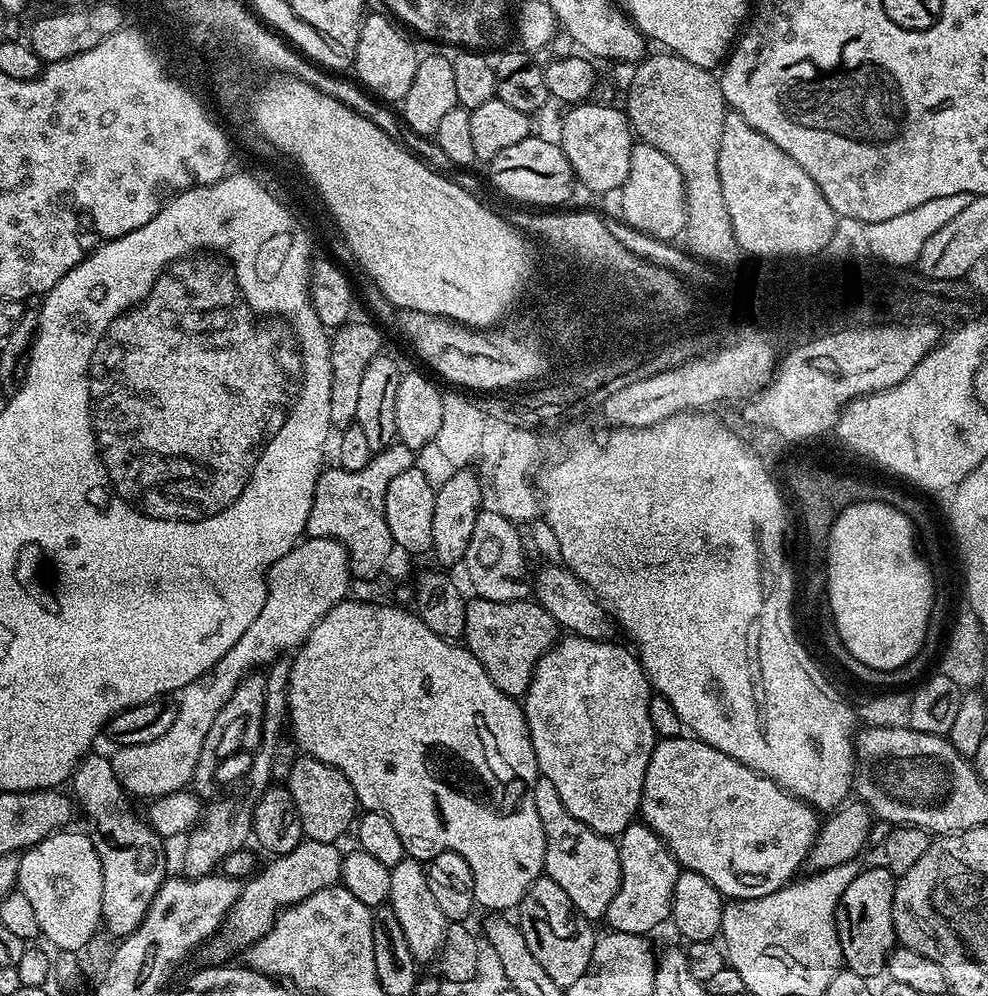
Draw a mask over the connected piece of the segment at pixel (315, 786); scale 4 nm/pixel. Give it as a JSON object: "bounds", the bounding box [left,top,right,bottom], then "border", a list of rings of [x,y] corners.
{"bounds":[286,754,358,844],"border":[[[300,754],[293,764],[286,787],[290,798],[294,798],[294,806],[298,806],[298,818],[307,839],[336,844],[347,832],[349,835],[358,816],[358,801],[346,774],[326,762],[315,760],[313,756]]]}

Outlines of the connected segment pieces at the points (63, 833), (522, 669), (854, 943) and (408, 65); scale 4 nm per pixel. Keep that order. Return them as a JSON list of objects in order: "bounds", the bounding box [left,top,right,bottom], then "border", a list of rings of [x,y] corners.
[{"bounds":[16,830,102,953],"border":[[[61,830],[52,833],[33,848],[20,856],[20,869],[16,875],[18,890],[26,894],[35,916],[38,918],[40,936],[54,942],[61,952],[79,953],[92,940],[92,935],[102,928],[102,862],[96,848],[92,845],[91,835],[73,830]]]},{"bounds":[462,598,558,698],"border":[[[472,598],[464,609],[466,626],[462,640],[468,651],[482,662],[486,674],[490,674],[500,690],[513,698],[523,697],[532,684],[538,662],[558,639],[556,619],[532,598],[494,601]]]},{"bounds":[836,866,897,978],"border":[[[886,866],[861,870],[842,890],[836,907],[836,933],[845,969],[865,978],[873,978],[888,967],[888,955],[897,947],[892,903],[897,877]]]},{"bounds":[354,12,418,102],"border":[[[376,12],[373,16],[372,13],[365,15],[360,22],[354,76],[373,97],[384,102],[400,102],[403,101],[406,90],[410,90],[410,82],[414,82],[418,52],[412,49],[411,42],[399,32],[401,29],[381,12]]]}]

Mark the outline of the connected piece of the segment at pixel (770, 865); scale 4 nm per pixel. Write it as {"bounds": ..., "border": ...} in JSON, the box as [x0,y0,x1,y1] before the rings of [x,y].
{"bounds":[639,734,818,901],"border":[[[688,734],[657,739],[654,750],[650,754],[650,766],[646,766],[646,778],[642,786],[639,815],[642,817],[643,823],[653,828],[660,835],[660,839],[663,840],[669,852],[676,857],[676,862],[681,869],[702,874],[702,878],[706,878],[706,882],[710,882],[715,886],[720,891],[721,896],[729,901],[757,900],[780,891],[797,875],[795,872],[799,870],[800,864],[802,868],[802,865],[807,861],[808,852],[816,841],[818,831],[817,813],[809,805],[805,804],[803,800],[797,800],[795,796],[779,788],[769,776],[760,775],[753,768],[748,768],[742,762],[722,754],[722,750],[711,748],[706,741],[697,740]]]}

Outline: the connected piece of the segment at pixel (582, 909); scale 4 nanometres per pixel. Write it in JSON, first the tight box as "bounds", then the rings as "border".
{"bounds":[534,779,622,921],"border":[[[537,779],[534,786],[534,806],[538,810],[538,818],[544,831],[543,875],[558,882],[558,886],[566,890],[566,898],[570,898],[575,911],[583,914],[587,920],[603,921],[622,882],[622,862],[617,841],[611,836],[603,836],[590,830],[590,826],[571,816],[566,806],[562,806],[558,790],[554,790],[554,782]]]}

